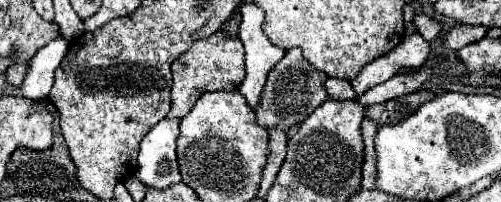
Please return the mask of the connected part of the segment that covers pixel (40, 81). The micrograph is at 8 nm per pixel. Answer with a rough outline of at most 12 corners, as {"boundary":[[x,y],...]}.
{"boundary":[[57,37],[37,51],[21,85],[33,101],[49,97],[69,43]]}

